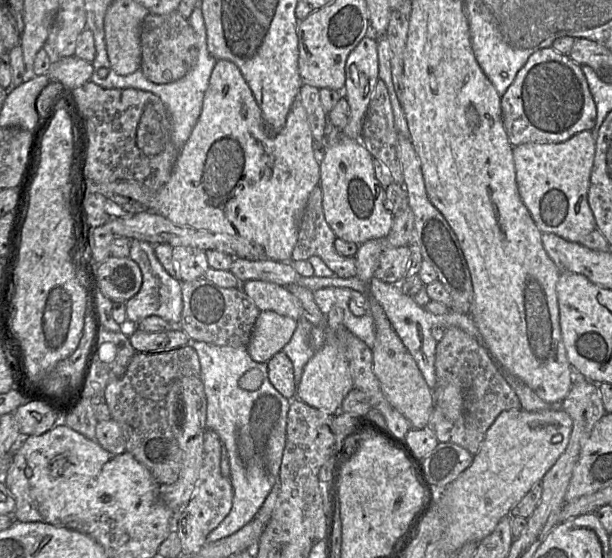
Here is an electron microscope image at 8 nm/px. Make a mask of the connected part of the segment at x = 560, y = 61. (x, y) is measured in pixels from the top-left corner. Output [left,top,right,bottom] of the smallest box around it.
[501,47,596,143]

